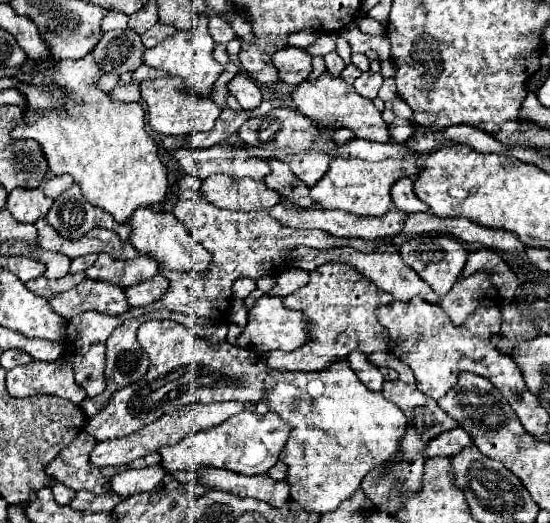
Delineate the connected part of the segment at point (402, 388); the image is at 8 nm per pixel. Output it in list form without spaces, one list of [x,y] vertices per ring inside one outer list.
[[[374,352],[374,354],[370,356],[370,362],[376,364],[378,368],[382,368],[382,366],[394,368],[394,370],[400,374],[398,380],[394,380],[394,382],[384,382],[384,388],[382,388],[384,398],[388,398],[390,402],[394,402],[394,404],[404,412],[404,416],[406,416],[406,434],[402,436],[402,454],[404,454],[406,462],[402,462],[402,466],[398,466],[400,470],[396,470],[396,474],[398,474],[398,472],[404,472],[404,470],[406,470],[406,472],[410,472],[410,470],[414,470],[414,472],[416,472],[416,470],[418,470],[418,472],[424,472],[422,450],[426,448],[426,444],[428,444],[432,438],[436,438],[438,434],[442,434],[442,432],[454,428],[458,422],[454,422],[454,418],[446,416],[446,414],[438,408],[436,400],[426,398],[422,392],[418,392],[412,370],[410,370],[402,360],[398,360],[394,354],[390,354],[390,352]]]

